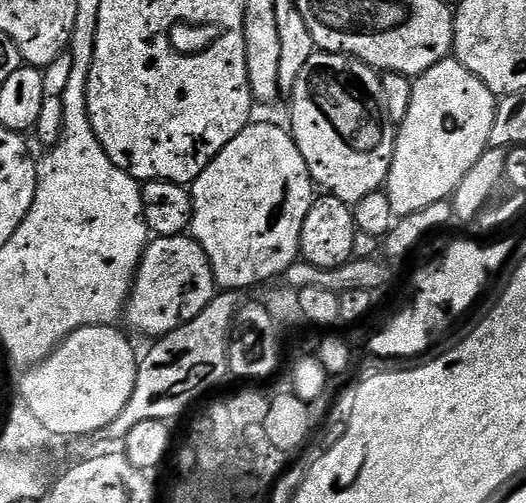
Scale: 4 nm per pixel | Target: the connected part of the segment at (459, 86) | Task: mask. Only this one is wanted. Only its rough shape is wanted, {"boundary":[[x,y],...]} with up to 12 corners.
{"boundary":[[457,59],[413,80],[384,188],[396,217],[449,200],[498,99]]}

